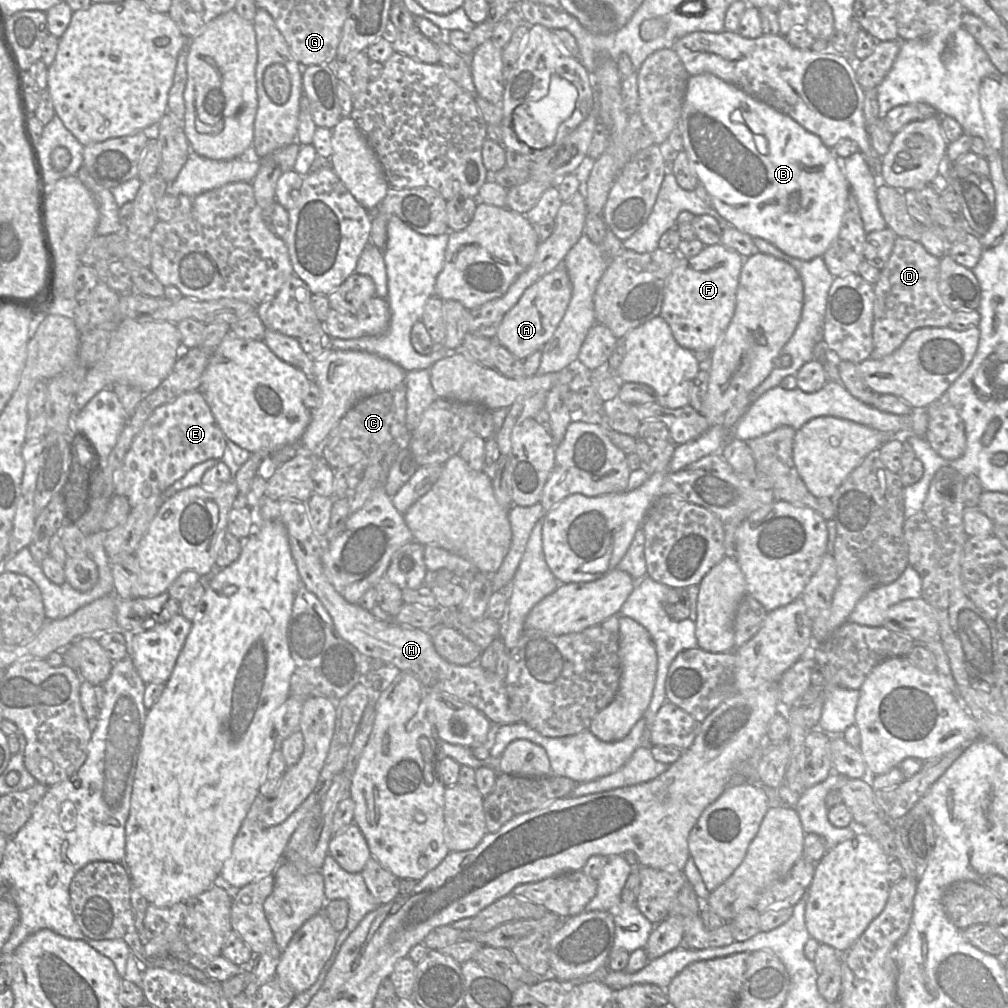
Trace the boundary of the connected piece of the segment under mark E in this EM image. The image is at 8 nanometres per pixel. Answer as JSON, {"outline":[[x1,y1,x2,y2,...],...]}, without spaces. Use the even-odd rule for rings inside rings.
{"outline":[[199,391,183,393,175,400,156,408,146,420,132,441,121,467,114,473,114,493,125,496,131,508,138,506,150,497,162,494,195,465,208,459,220,460,226,446,227,439,202,394]]}

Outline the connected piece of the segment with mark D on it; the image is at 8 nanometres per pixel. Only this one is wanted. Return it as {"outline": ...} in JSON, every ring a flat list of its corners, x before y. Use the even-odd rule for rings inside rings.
{"outline":[[896,238,892,253,874,285,874,347,870,358,881,359,892,354,918,328,950,326,954,311,939,292,939,271,940,259,931,255,919,241]]}

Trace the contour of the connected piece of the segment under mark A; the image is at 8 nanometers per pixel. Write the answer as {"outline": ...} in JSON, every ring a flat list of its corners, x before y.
{"outline":[[559,264,522,294,519,301,504,315,495,339,520,360,526,359,552,337,572,297,573,286,564,264]]}

